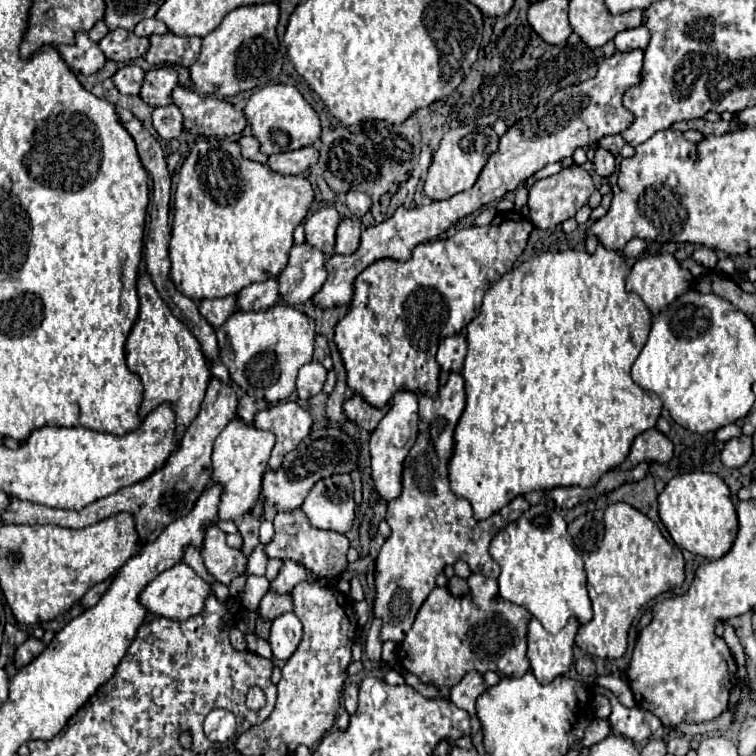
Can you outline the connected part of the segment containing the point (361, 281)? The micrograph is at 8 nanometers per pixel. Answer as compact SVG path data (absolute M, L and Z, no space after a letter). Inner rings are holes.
M500 212L496 218L480 228L470 226L458 230L450 238L430 240L414 248L414 254L406 262L398 260L376 260L370 264L354 282L354 298L350 302L350 312L338 322L334 342L340 350L342 362L348 374L348 388L360 394L374 408L384 408L396 392L414 392L418 396L436 398L438 396L438 376L440 366L436 364L436 350L446 336L460 334L462 328L478 315L484 292L488 284L496 282L504 272L512 270L516 258L524 252L532 224L520 212Z

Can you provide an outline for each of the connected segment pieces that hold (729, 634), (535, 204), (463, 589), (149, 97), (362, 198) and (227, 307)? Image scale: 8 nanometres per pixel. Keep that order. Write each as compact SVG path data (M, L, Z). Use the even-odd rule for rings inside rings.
M724 622L724 640L726 640L726 644L728 644L732 656L736 658L736 662L742 666L744 660L746 660L746 656L744 656L744 648L742 648L738 636L736 636L734 626L730 626L730 624L726 624L726 622Z
M578 166L564 168L560 174L542 178L530 188L530 192L528 192L528 216L526 218L536 228L542 228L542 230L556 228L564 220L574 218L574 214L588 202L588 198L594 190L596 190L596 186L592 182L592 176L584 168L578 168Z
M452 576L450 582L448 582L448 592L450 592L452 596L466 596L466 594L468 594L468 584L466 584L466 580L462 580L462 578L458 578L458 576Z
M162 66L146 72L140 98L156 108L156 106L168 106L172 104L172 90L178 84L178 72L172 66Z
M350 190L346 194L346 206L356 214L356 216L364 216L370 210L370 196L360 192L360 190Z
M224 296L224 298L212 298L212 300L202 300L200 302L200 314L214 326L218 328L228 320L228 316L236 312L236 296Z

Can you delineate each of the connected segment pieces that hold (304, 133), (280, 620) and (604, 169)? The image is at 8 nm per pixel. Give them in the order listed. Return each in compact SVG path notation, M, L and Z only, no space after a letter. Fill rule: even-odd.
M290 84L264 86L262 90L250 96L244 108L244 114L248 118L254 138L258 138L260 142L260 150L268 156L276 152L298 150L298 148L316 144L320 140L320 118L316 110L298 92L296 86L290 86Z
M286 612L286 614L278 616L272 622L270 638L268 638L274 658L288 660L294 654L294 650L298 648L300 638L302 638L302 624L294 616L294 612Z
M596 148L596 158L594 158L594 170L596 174L600 176L610 176L616 168L616 162L614 162L614 154L604 150L604 148Z

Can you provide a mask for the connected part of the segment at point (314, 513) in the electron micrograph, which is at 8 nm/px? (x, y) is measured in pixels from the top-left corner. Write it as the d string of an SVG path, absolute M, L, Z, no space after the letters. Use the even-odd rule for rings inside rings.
M334 474L314 484L302 510L312 526L346 534L354 520L356 504L352 500L352 480L348 474Z

